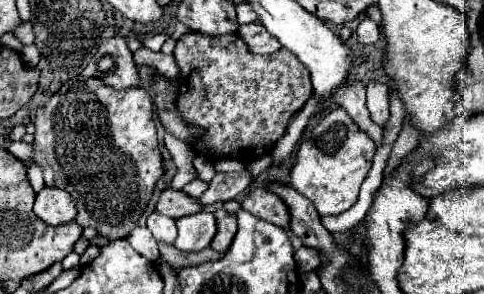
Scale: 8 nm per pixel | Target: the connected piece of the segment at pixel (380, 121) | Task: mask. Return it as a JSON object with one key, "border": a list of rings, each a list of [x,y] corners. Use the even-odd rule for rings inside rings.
{"border":[[[370,82],[368,84],[368,112],[370,118],[378,124],[378,126],[386,126],[388,118],[390,118],[390,92],[388,86],[382,82]]]}

